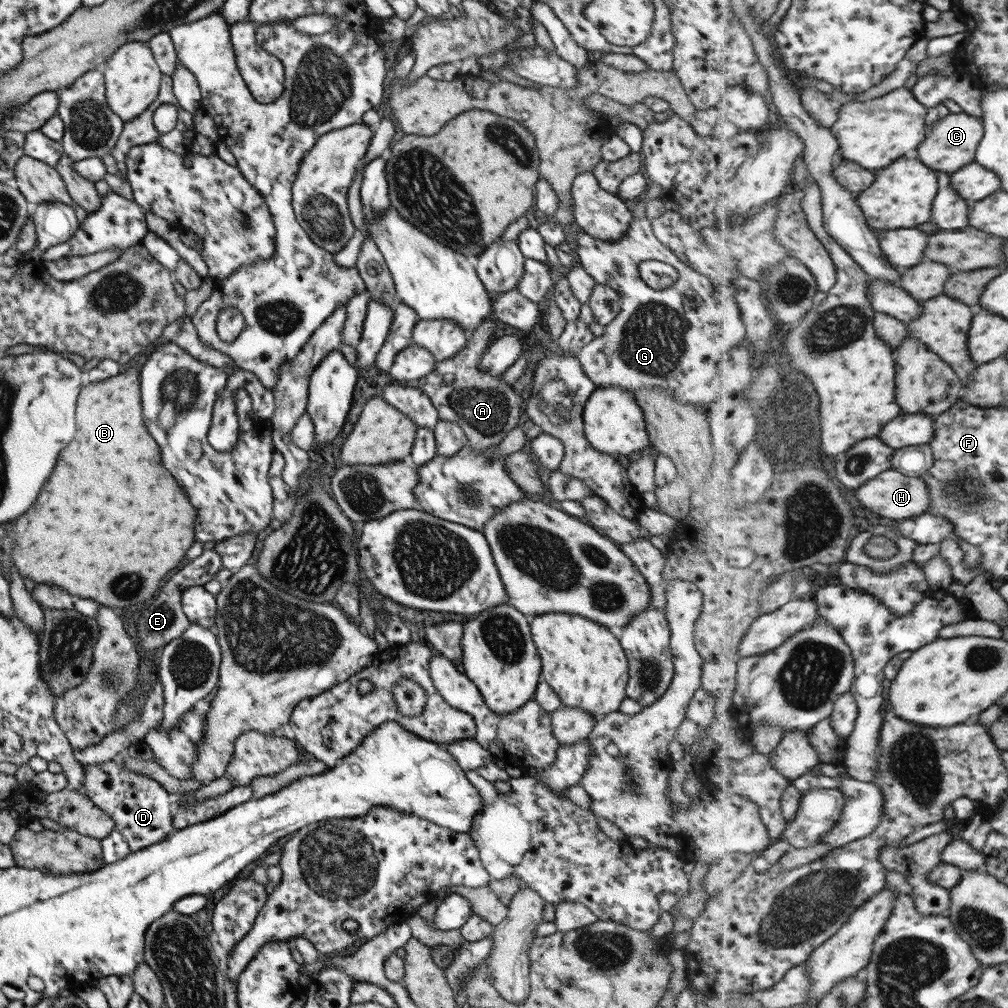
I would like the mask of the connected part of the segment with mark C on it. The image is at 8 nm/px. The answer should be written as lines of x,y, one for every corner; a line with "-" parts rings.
964,110
960,113
951,113
935,122
931,132
927,134
927,140
919,146
919,160
923,160
923,164
927,164
929,168
935,168
937,174
953,174
976,161
979,143
985,134
986,128
979,117
971,116

